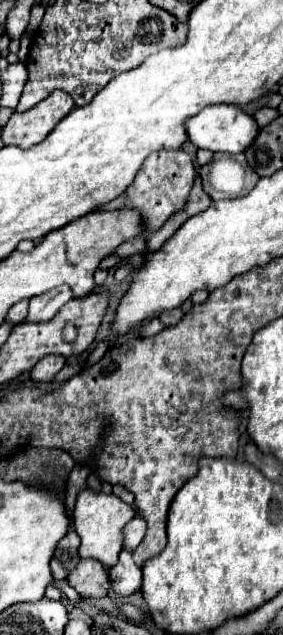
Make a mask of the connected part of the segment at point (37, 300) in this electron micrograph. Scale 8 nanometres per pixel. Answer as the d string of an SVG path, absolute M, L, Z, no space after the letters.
M59 285L53 287L51 291L45 291L43 295L37 295L29 301L29 315L27 321L37 323L37 321L45 321L51 319L61 305L65 305L69 299L73 299L73 291L69 285Z

